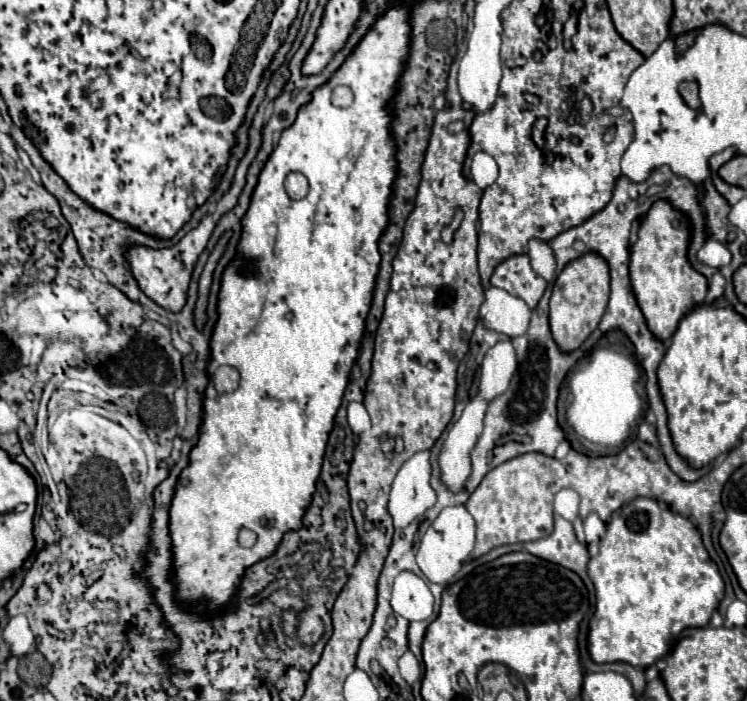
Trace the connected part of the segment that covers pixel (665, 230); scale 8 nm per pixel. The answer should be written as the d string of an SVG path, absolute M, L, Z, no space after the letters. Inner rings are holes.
M656 200L640 220L638 236L630 256L630 278L638 306L648 322L648 328L660 340L668 340L678 328L680 318L696 304L704 304L708 290L708 280L698 270L694 270L688 260L692 232L690 224L682 222L678 228L672 226L672 220L678 216L680 210L676 210L670 200Z

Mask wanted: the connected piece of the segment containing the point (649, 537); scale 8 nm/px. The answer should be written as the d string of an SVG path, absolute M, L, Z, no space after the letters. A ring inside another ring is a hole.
M634 498L610 518L598 554L588 562L588 576L596 586L596 612L590 620L588 652L594 662L628 662L646 668L666 656L684 628L708 626L712 612L724 598L724 580L704 548L702 536L690 518L664 510L652 498Z

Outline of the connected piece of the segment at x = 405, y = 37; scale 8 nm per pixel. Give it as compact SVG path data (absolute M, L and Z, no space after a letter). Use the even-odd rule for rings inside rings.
M410 4L392 6L386 12L386 16L382 16L376 22L376 26L362 38L362 42L354 48L352 56L342 64L342 68L324 86L320 86L314 92L312 102L308 102L306 106L300 108L296 122L282 132L278 146L274 148L270 160L266 162L264 170L260 172L258 184L256 184L254 194L252 194L250 208L248 208L246 216L242 218L242 238L240 238L240 244L238 244L238 252L240 252L240 256L250 258L254 262L254 272L252 274L238 272L240 260L232 262L224 272L220 296L218 296L218 314L220 316L218 316L218 324L214 328L212 342L210 342L212 362L208 366L208 374L216 372L224 364L234 366L240 372L240 386L236 388L236 392L218 394L214 390L214 386L208 384L206 396L204 396L204 422L202 422L202 428L200 428L200 438L198 438L196 448L190 452L188 468L184 468L182 474L180 474L180 482L176 486L176 494L174 494L172 508L170 508L170 536L172 536L172 554L174 554L174 570L176 570L174 584L176 584L176 592L178 592L180 602L184 606L188 606L190 610L196 610L196 612L202 612L202 614L206 610L222 612L222 608L226 604L230 604L230 600L238 592L238 584L240 584L244 570L248 566L256 564L258 560L274 554L282 536L288 530L296 530L296 528L302 526L302 516L306 512L306 506L312 500L314 484L316 484L316 478L320 474L320 466L322 466L322 458L324 458L324 450L326 450L326 442L328 442L328 434L332 430L336 410L340 408L342 394L346 390L352 364L358 356L358 342L362 340L362 334L364 334L364 320L366 320L366 314L368 314L368 308L370 308L370 302L372 302L372 290L374 290L374 282L376 282L376 274L378 274L378 266L380 266L378 238L382 236L382 232L388 224L388 202L390 202L390 192L392 192L396 168L398 168L396 158L394 158L396 146L394 146L394 138L390 134L390 114L386 112L384 106L394 96L394 90L398 88L398 76L400 76L402 68L406 66L408 46L410 46L408 10L410 10ZM340 84L348 86L354 94L354 104L350 108L334 108L332 102L330 102L330 90L334 90ZM290 170L302 172L310 182L310 192L302 200L292 200L284 190L284 178L286 178L286 174L290 174ZM242 528L248 528L258 536L258 540L252 548L242 548L238 544L238 532Z

